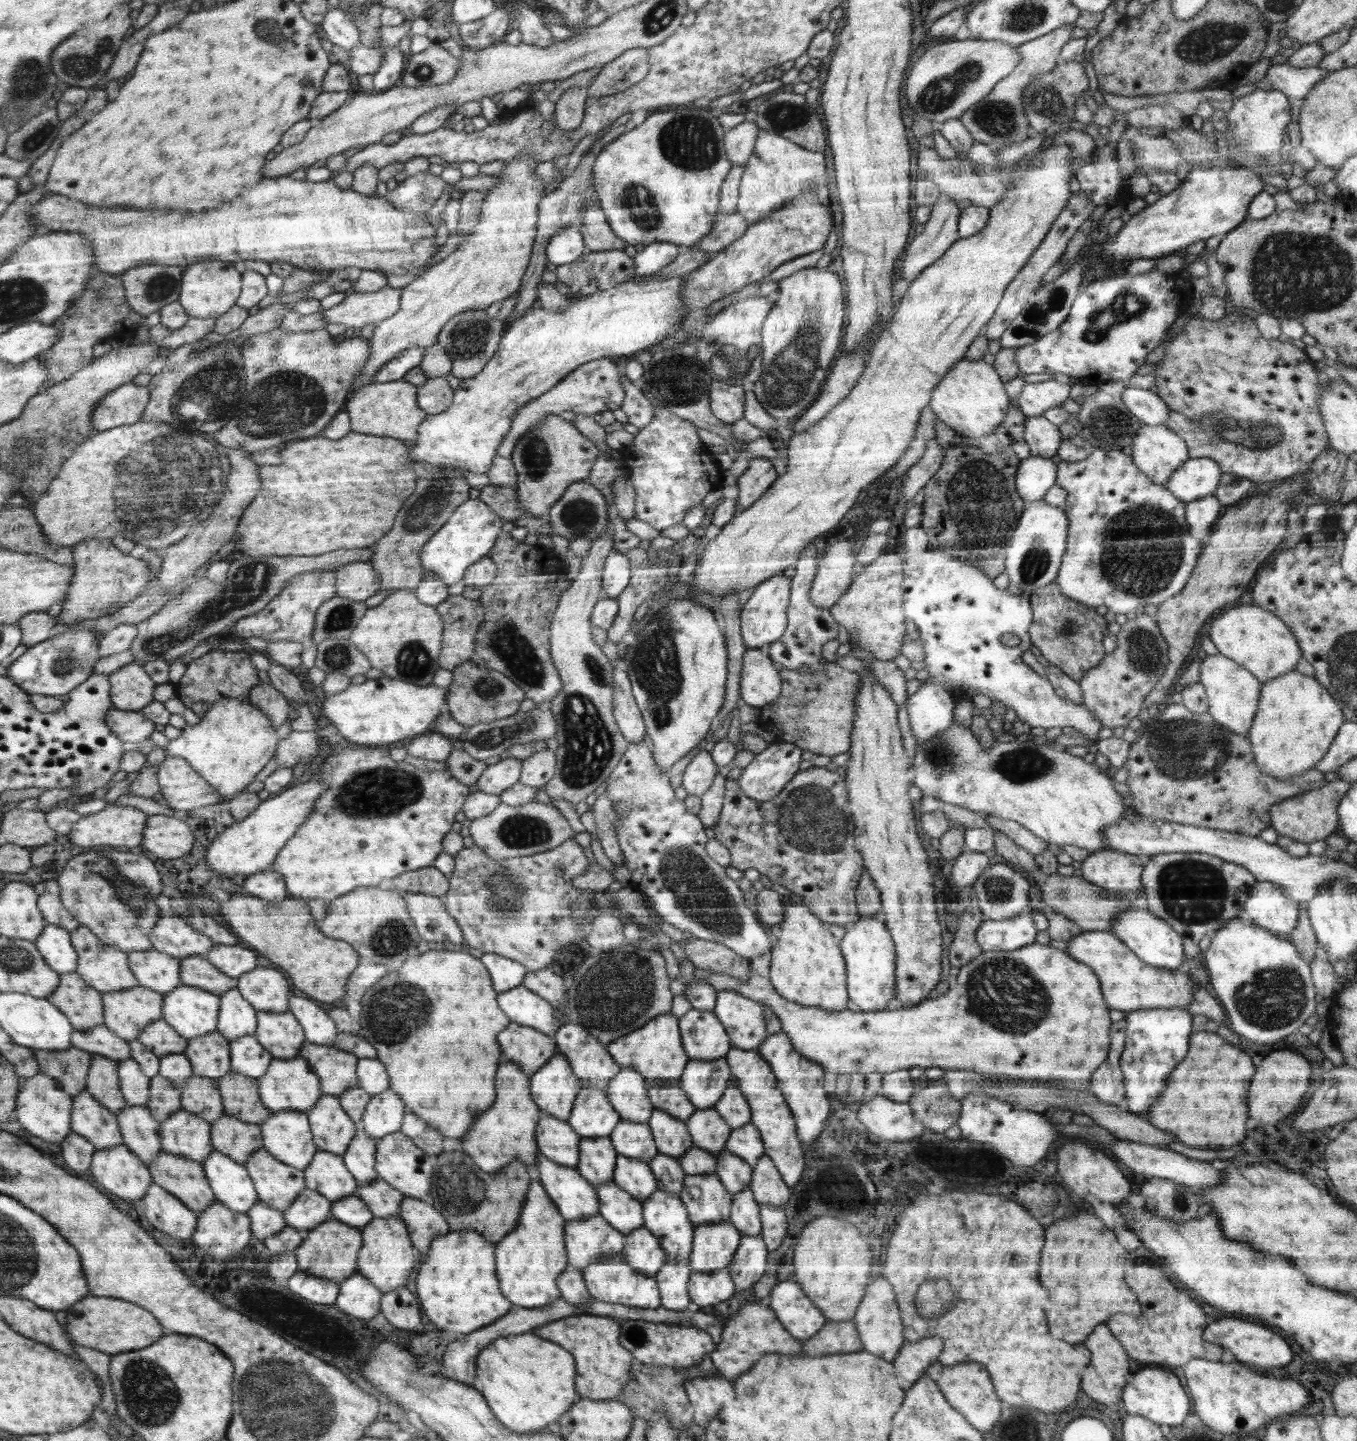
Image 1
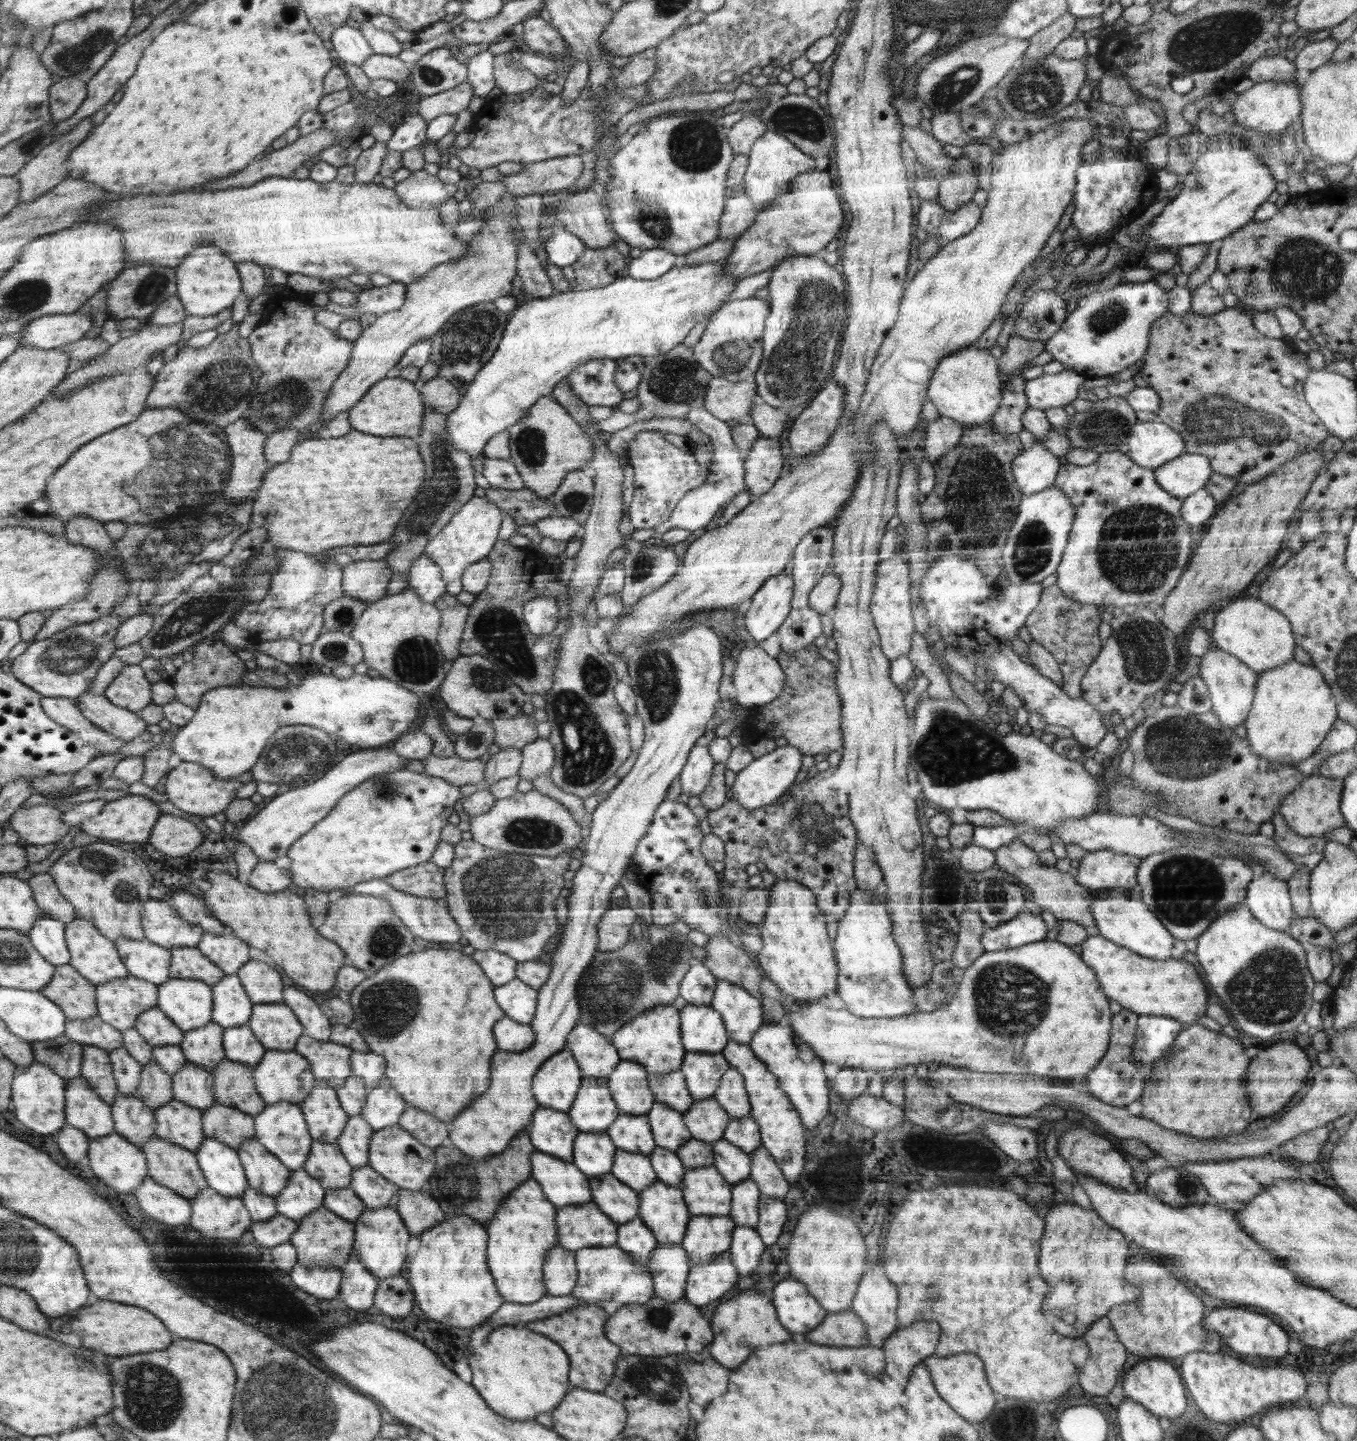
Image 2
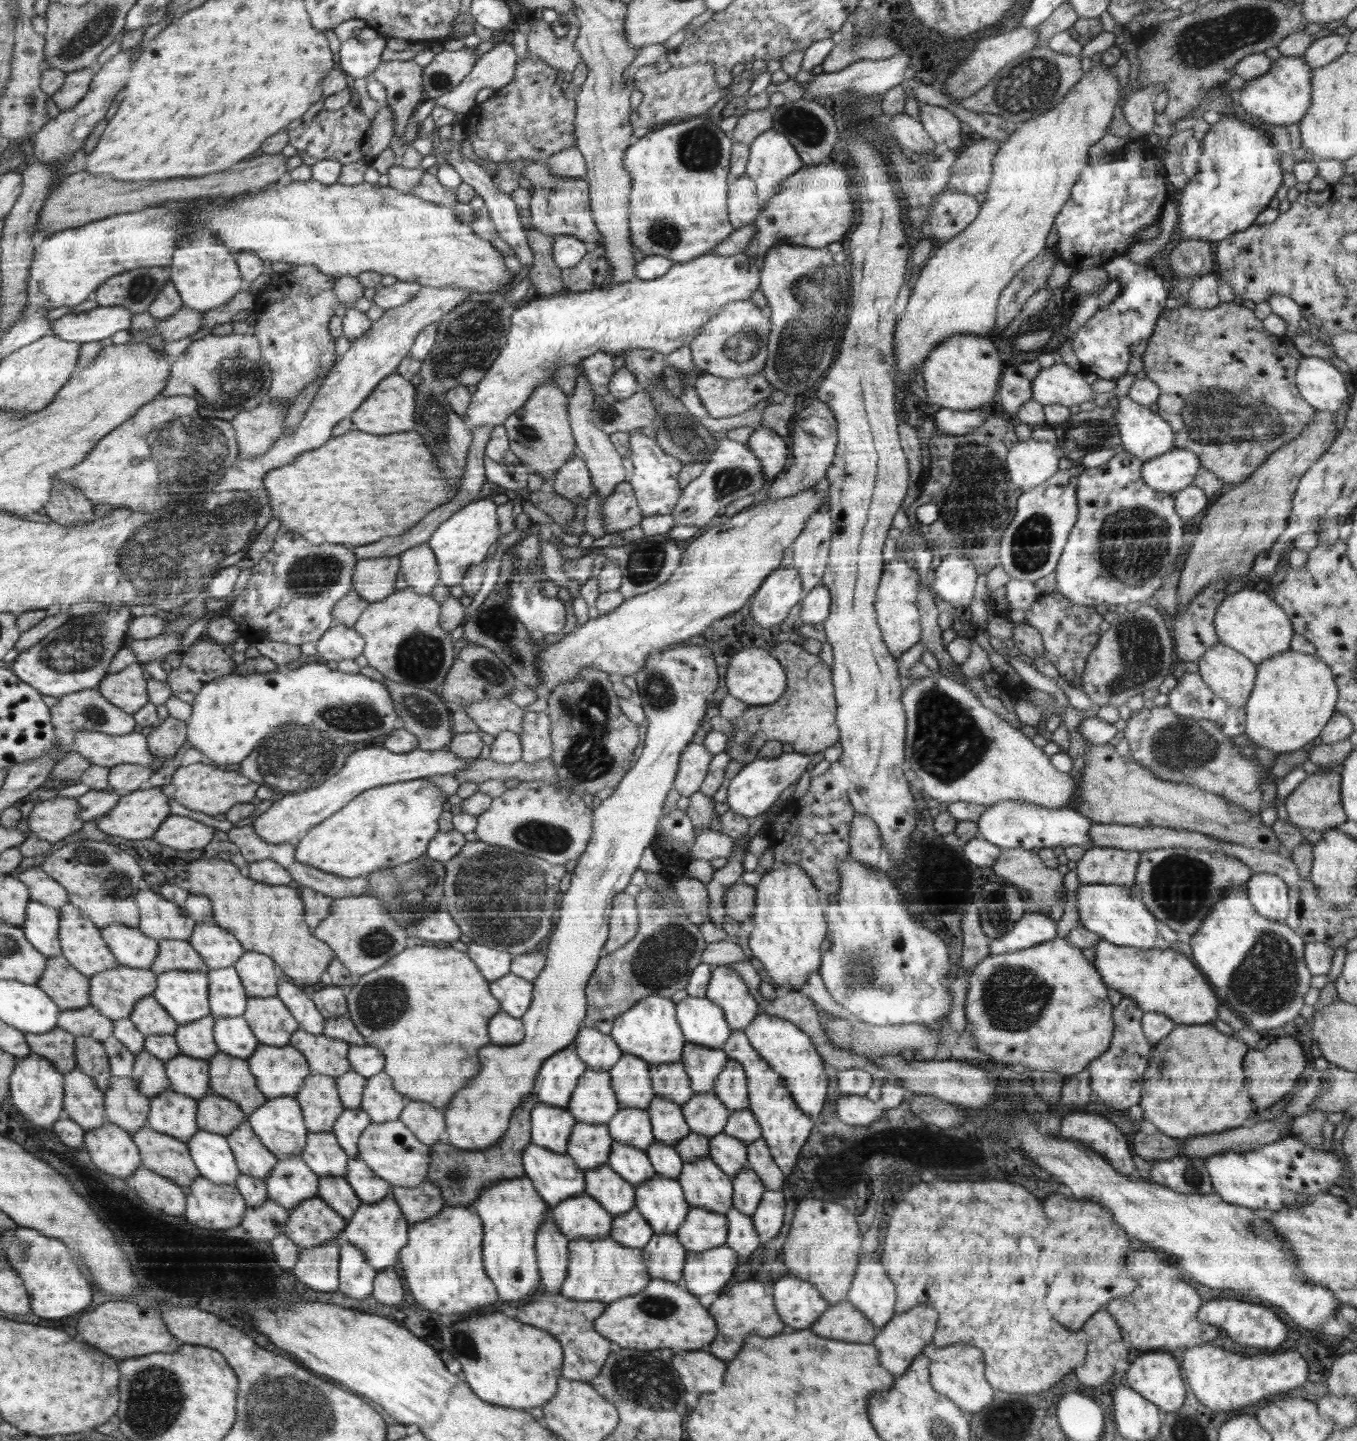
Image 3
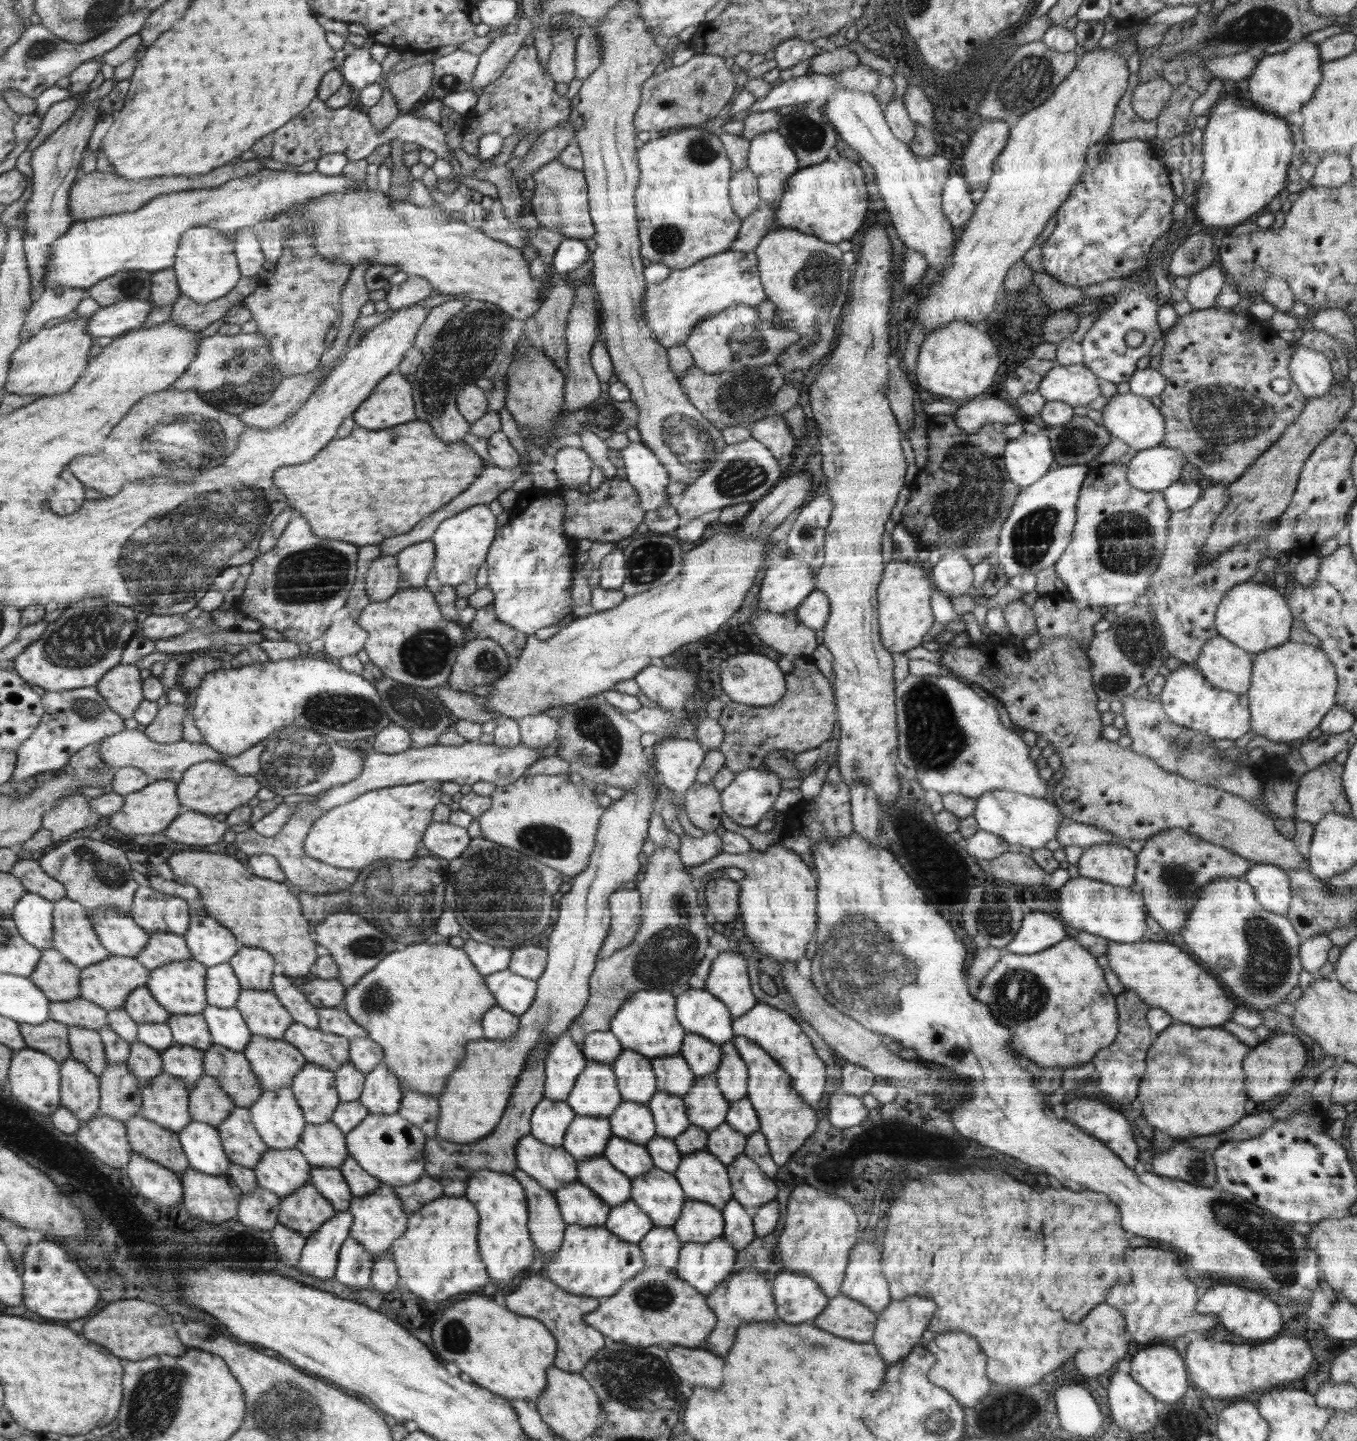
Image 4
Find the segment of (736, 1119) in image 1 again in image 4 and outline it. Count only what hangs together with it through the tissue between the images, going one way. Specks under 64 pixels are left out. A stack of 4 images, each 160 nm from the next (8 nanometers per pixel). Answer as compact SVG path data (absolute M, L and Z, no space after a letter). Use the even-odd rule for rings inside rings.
M734 1041L720 1043L722 1058L715 1074L720 1090L728 1101L737 1101L747 1096L747 1066L740 1058Z

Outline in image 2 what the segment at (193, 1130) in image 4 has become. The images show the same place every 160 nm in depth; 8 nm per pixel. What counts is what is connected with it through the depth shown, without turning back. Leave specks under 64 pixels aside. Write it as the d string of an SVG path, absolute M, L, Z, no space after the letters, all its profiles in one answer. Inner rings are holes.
M206 1137L195 1152L207 1186L230 1198L241 1198L250 1183L247 1181L238 1150L218 1139Z

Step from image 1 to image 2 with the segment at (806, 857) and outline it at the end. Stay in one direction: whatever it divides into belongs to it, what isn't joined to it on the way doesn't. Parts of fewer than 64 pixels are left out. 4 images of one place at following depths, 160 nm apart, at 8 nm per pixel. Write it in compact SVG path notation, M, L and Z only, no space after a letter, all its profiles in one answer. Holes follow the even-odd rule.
M828 768L817 773L808 781L804 780L788 793L786 799L780 802L772 802L761 808L748 810L734 798L728 799L726 805L719 809L711 810L708 814L708 824L711 833L725 842L724 871L722 878L729 882L732 888L737 885L746 885L748 876L746 866L762 861L768 872L776 876L776 881L790 880L790 882L802 883L812 890L817 900L817 906L824 916L834 916L837 920L844 916L850 908L852 892L858 887L855 879L855 848L858 845L857 830L852 826L848 816L848 788L850 784L836 776L840 774L838 768Z

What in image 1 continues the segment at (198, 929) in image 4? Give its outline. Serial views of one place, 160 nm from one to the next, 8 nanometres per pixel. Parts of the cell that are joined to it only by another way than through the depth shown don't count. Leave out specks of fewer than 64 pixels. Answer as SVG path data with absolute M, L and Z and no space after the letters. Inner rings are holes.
M216 944L210 952L204 955L214 966L224 974L234 978L250 973L256 968L256 953L239 945Z

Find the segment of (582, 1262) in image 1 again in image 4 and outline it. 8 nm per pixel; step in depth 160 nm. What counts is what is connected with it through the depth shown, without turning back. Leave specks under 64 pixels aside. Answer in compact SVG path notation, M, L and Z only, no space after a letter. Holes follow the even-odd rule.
M579 1180L561 1186L554 1192L563 1221L567 1225L602 1227L606 1225L611 1207Z

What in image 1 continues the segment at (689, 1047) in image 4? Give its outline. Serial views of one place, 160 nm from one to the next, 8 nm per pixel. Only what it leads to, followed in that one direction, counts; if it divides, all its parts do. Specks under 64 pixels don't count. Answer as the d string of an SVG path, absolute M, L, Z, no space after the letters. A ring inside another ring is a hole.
M725 1057L714 1060L690 1059L679 1078L687 1097L700 1110L712 1108L734 1076Z

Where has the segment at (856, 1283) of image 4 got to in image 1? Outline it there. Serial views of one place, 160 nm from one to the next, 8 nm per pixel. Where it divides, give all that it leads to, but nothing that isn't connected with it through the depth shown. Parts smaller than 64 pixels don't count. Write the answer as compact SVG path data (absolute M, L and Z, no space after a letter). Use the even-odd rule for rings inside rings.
M880 1276L880 1278L871 1282L872 1284L866 1287L862 1302L860 1302L856 1309L856 1318L852 1318L852 1320L858 1327L860 1338L862 1338L864 1344L864 1350L874 1354L874 1356L878 1356L882 1361L886 1360L886 1362L892 1363L906 1344L903 1335L902 1315L900 1314L893 1286L886 1278Z

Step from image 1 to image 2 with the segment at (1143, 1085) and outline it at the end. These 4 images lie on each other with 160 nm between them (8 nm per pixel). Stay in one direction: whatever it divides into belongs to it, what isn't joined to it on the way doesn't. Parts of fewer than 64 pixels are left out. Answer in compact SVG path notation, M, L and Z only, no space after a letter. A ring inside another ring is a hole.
M1139 1015L1133 1044L1133 1059L1150 1068L1148 1064L1166 1056L1180 1030L1182 1023L1176 1018Z

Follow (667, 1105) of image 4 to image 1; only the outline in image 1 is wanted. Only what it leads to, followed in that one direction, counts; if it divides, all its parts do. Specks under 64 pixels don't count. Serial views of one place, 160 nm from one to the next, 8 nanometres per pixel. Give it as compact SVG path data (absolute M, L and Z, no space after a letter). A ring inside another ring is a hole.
M656 1109L647 1123L651 1127L655 1137L655 1146L660 1153L680 1158L694 1146L694 1140L687 1129L686 1122L666 1111Z

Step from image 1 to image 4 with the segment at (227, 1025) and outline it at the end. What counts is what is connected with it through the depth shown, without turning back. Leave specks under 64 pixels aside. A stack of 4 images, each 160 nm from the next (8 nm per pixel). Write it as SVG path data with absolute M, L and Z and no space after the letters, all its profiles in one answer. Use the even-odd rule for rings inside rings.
M220 963L207 969L206 993L209 1006L236 1008L242 989L233 968L228 963Z

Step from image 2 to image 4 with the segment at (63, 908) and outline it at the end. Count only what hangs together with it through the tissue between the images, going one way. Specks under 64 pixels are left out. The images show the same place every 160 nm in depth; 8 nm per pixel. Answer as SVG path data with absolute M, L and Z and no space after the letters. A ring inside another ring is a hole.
M22 859L11 874L20 878L32 894L40 894L54 902L60 902L68 897L67 887L60 880L49 876L38 859Z

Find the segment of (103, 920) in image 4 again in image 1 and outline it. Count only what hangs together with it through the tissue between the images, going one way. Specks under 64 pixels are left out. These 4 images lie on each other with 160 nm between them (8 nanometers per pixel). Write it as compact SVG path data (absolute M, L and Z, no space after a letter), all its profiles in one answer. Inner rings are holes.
M154 948L129 952L127 957L140 986L165 995L182 984L182 962L178 957Z

